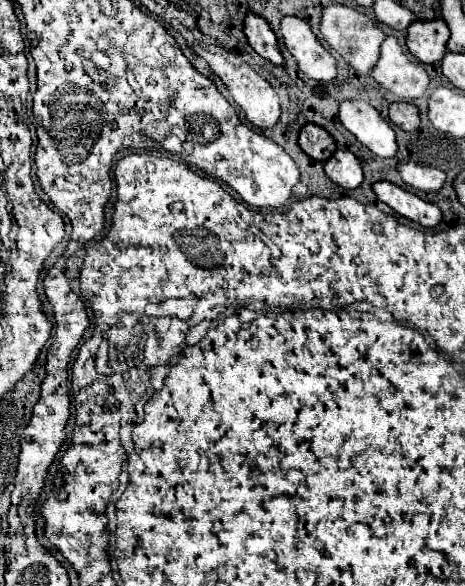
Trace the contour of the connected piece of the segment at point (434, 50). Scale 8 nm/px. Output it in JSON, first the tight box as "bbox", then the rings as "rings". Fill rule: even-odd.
{"bbox":[407,18,449,64],"rings":[[[441,18],[431,22],[415,20],[407,30],[409,52],[427,64],[441,62],[441,58],[447,52],[447,40],[449,40],[449,28]]]}

